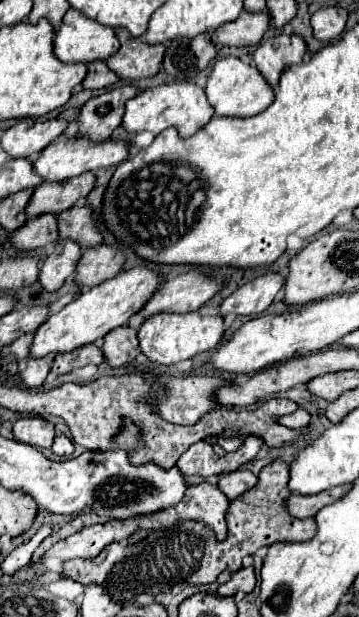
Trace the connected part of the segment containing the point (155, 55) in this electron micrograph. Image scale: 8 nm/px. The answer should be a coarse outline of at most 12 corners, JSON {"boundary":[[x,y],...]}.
{"boundary":[[116,29],[122,43],[108,59],[120,79],[160,71],[166,47]]}

